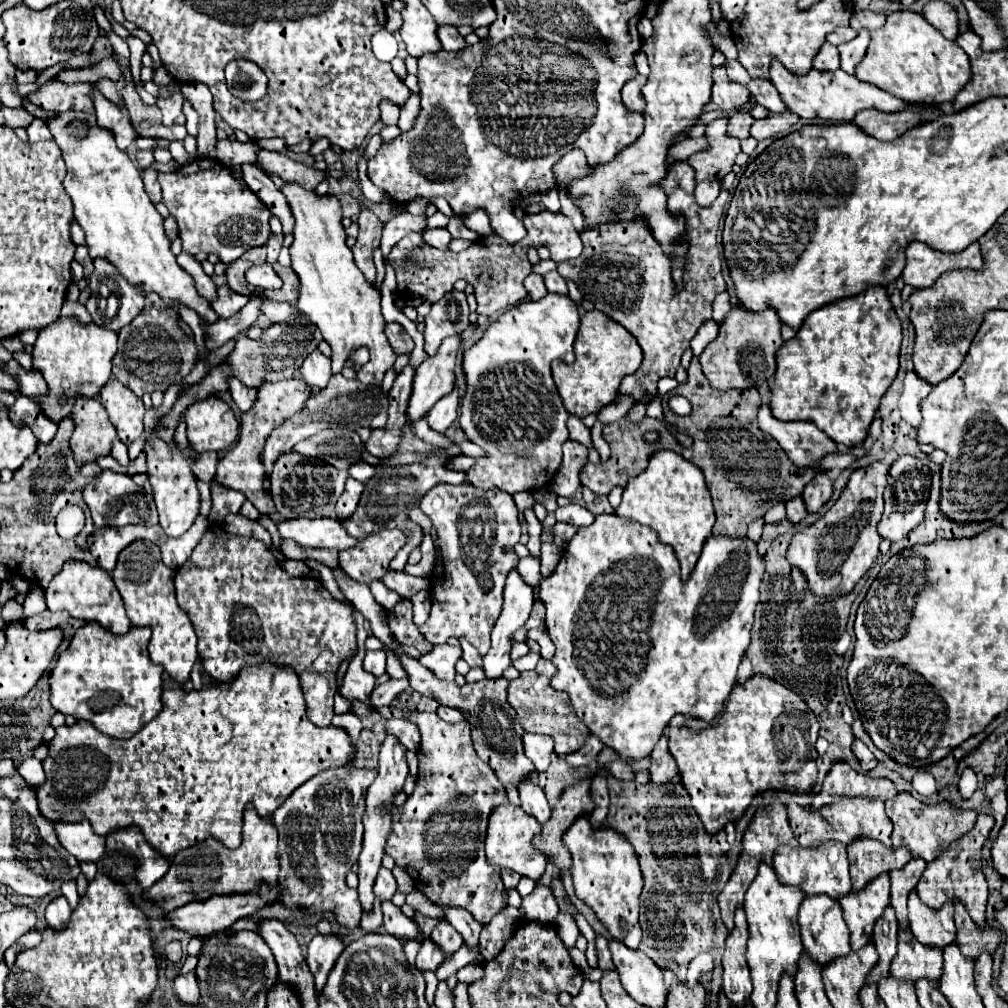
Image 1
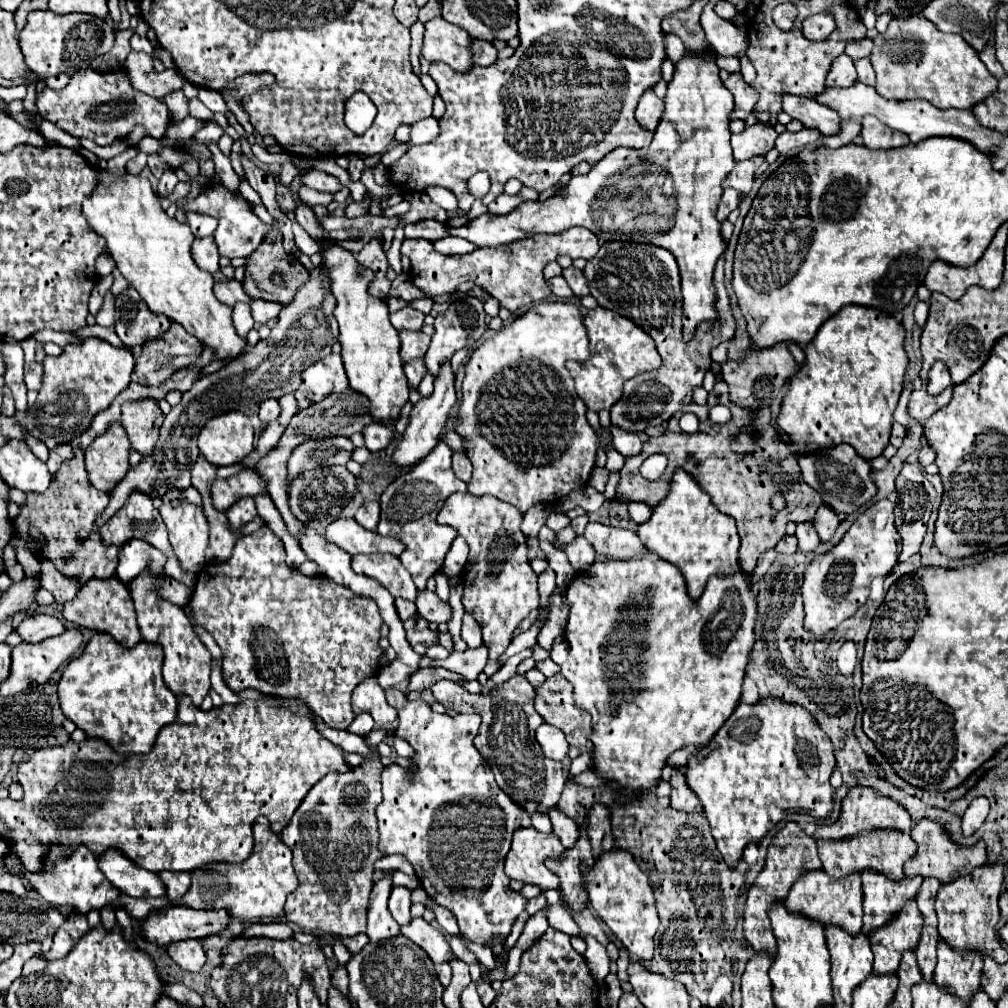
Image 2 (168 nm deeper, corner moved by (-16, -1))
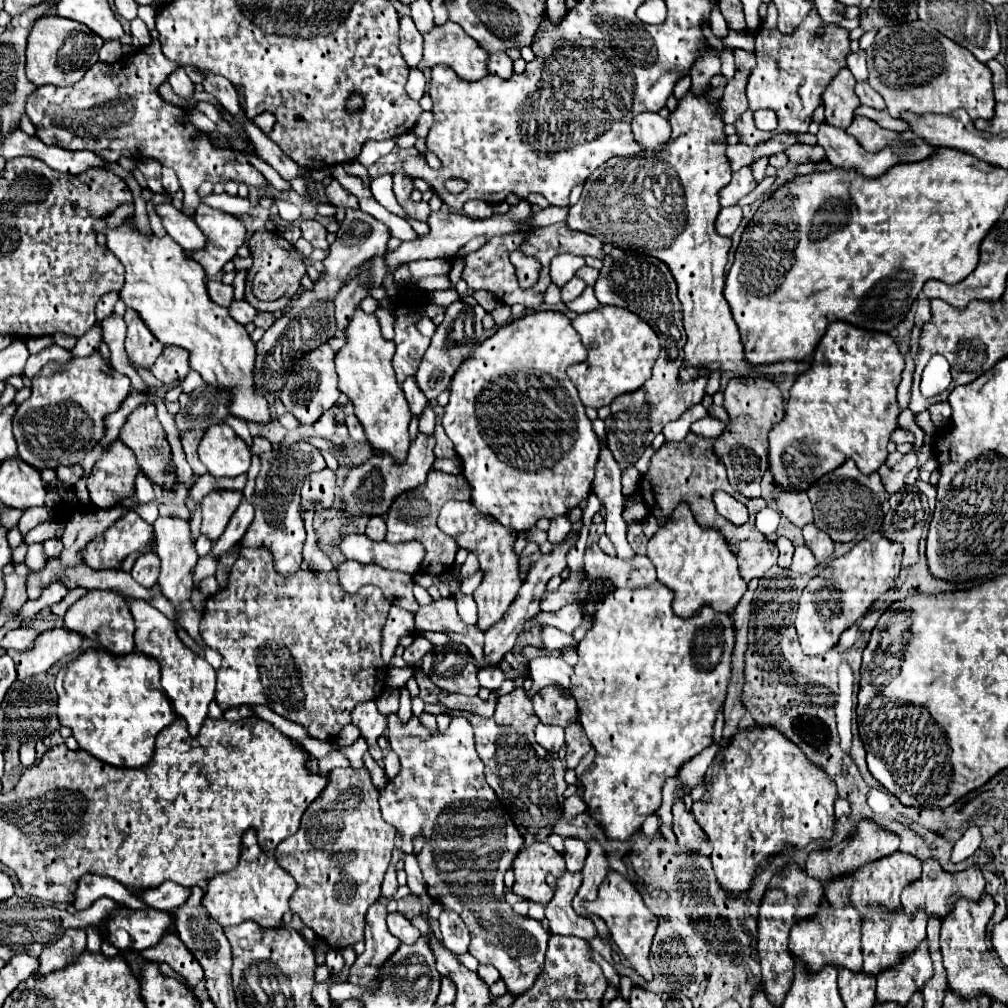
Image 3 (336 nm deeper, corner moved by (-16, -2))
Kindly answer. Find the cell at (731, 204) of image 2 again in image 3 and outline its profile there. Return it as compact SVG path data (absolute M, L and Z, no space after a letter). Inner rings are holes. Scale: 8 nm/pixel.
M738 206L722 208L720 214L718 214L718 218L716 218L716 232L718 232L720 236L730 238L730 236L736 232L736 228L740 226L742 218L744 218L744 216L742 216L742 208L738 208Z

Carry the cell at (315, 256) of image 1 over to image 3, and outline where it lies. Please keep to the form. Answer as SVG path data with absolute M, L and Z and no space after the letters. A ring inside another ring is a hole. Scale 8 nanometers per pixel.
M356 308L356 314L346 330L346 336L348 344L336 354L338 390L350 398L354 414L364 426L366 442L370 444L370 448L378 454L388 454L396 464L402 464L410 448L408 424L412 414L392 370L394 342L384 340L376 316L364 314L360 308Z

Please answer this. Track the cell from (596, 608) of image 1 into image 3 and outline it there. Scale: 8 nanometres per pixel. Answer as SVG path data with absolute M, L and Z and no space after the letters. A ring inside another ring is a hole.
M654 582L652 586L640 588L640 590L616 588L614 592L606 594L604 598L598 598L594 602L594 608L596 608L594 626L588 630L586 638L578 646L578 664L574 666L572 684L570 684L572 696L576 698L576 704L578 704L580 724L584 728L588 740L596 748L594 764L580 776L580 784L584 788L582 800L586 802L588 814L596 820L596 824L602 826L606 838L610 838L610 840L628 840L636 830L640 830L646 816L650 816L658 810L658 806L662 802L660 800L660 790L662 790L664 780L670 778L670 776L678 776L678 770L688 760L692 760L696 754L700 754L704 748L708 748L712 744L716 712L722 708L722 704L726 700L726 686L730 682L730 656L732 656L732 646L734 646L734 628L732 628L730 614L716 614L710 606L706 606L706 610L702 610L700 614L692 616L692 620L690 618L688 620L678 618L672 612L672 592L666 586L660 586L660 582Z

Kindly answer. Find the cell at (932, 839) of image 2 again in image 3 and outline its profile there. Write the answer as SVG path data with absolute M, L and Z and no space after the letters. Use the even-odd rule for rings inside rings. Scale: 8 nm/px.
M926 860L922 862L922 876L920 880L916 880L916 884L912 884L908 890L904 890L902 894L902 908L904 912L912 918L918 910L924 910L928 918L938 918L938 920L944 920L954 904L960 900L960 898L966 898L966 900L972 900L972 902L978 902L984 894L984 876L978 868L968 868L960 874L946 874L940 864L936 860Z

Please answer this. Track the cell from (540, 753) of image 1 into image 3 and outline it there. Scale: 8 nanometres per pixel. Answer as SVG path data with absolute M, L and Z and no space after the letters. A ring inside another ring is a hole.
M538 724L534 734L536 734L536 742L548 752L560 752L560 748L564 746L564 728L560 726Z

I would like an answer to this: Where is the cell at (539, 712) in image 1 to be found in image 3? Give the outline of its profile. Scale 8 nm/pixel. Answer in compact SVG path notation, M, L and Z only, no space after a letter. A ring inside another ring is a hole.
M580 722L570 724L564 730L566 730L566 768L574 770L582 760L582 756L590 750L590 742L586 740Z

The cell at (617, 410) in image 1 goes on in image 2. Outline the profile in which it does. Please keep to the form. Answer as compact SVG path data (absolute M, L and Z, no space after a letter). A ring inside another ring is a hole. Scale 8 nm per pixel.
M612 425L610 431L612 431L614 447L616 447L624 457L640 453L642 443L640 443L640 439L638 439L636 435L632 435L632 433L628 433L628 431L622 431L622 427L616 427L616 425Z

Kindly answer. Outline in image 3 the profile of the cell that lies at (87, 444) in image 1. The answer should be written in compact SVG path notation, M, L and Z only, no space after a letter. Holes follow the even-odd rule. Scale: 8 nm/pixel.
M112 442L108 452L100 456L88 476L88 494L90 502L98 510L110 510L120 506L126 498L134 496L134 480L140 472L140 466L122 442Z

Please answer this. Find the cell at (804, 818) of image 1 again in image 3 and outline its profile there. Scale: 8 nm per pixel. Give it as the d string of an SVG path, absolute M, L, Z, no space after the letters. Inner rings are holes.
M896 852L896 854L892 854L892 858L882 858L880 862L874 862L872 866L864 866L864 870L860 870L860 874L848 874L848 878L836 878L836 882L828 882L828 886L826 886L826 898L836 908L838 906L840 908L842 906L854 906L858 910L858 914L862 916L862 920L864 920L866 910L870 906L882 906L882 908L888 908L892 912L898 912L902 908L900 906L900 892L908 884L916 882L920 878L920 874L922 874L922 864L918 862L918 858L914 858L910 854L904 854L904 852Z

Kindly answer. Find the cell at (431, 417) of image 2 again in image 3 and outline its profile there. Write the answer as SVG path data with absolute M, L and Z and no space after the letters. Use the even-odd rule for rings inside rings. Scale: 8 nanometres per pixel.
M418 434L418 438L410 444L410 454L406 458L404 464L394 466L392 458L380 458L380 456L372 456L370 460L366 460L360 466L354 466L348 476L344 478L344 486L340 492L342 504L338 506L340 510L344 510L346 518L360 518L360 516L386 516L392 502L408 490L418 488L420 484L426 482L426 476L436 460L434 456L434 436L424 436Z

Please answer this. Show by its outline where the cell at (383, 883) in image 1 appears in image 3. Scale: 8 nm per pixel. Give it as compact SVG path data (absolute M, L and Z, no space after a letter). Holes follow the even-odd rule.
M394 912L388 914L388 930L392 936L396 936L402 944L414 944L420 938L420 932L406 920L402 914Z

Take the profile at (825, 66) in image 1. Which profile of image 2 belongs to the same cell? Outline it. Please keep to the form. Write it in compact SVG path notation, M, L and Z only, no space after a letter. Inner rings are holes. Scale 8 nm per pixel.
M844 53L832 63L832 69L826 77L826 85L828 87L848 87L852 83L856 83L856 69L854 69L852 59Z

